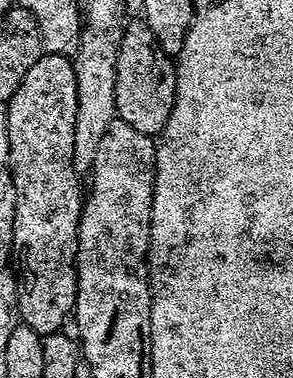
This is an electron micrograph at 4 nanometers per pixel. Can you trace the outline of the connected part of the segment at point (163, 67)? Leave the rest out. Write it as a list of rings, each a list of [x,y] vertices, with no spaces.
[[[130,17],[124,23],[121,42],[118,44],[117,71],[115,72],[116,117],[131,124],[135,132],[150,136],[160,135],[171,116],[177,91],[177,68],[174,59],[159,48],[155,32],[145,23],[144,17]]]

